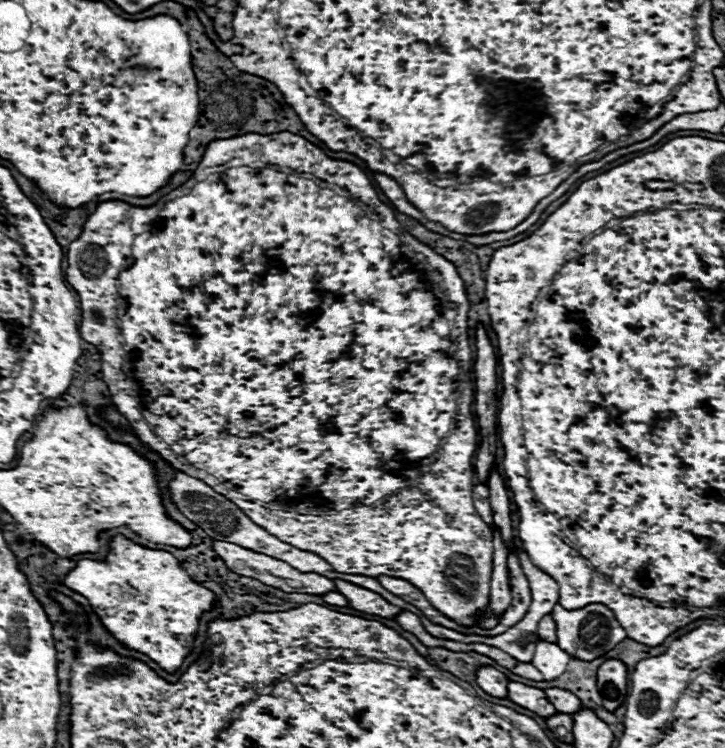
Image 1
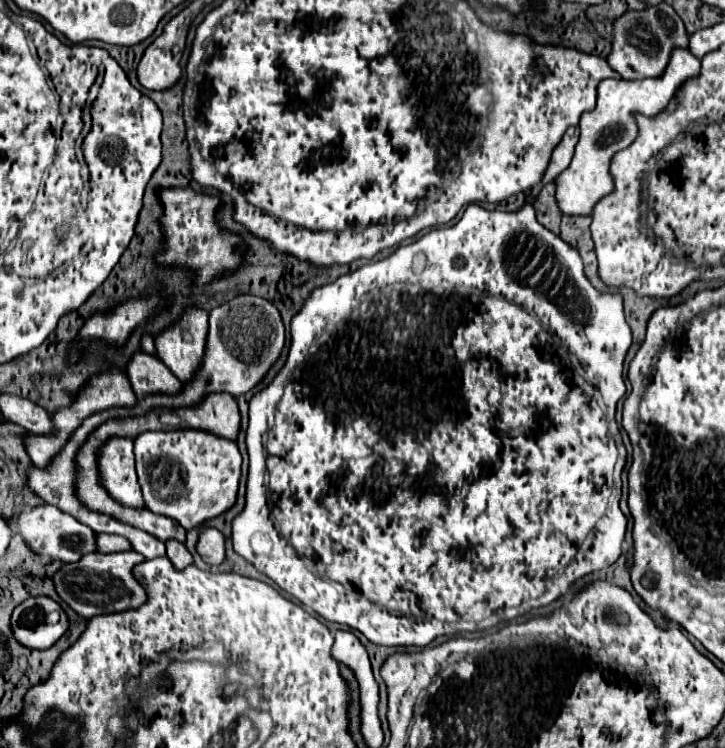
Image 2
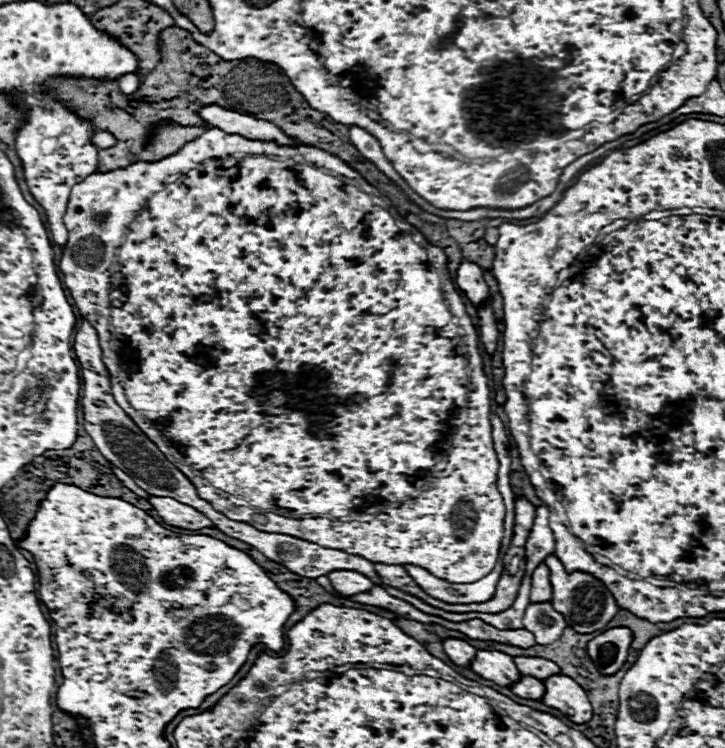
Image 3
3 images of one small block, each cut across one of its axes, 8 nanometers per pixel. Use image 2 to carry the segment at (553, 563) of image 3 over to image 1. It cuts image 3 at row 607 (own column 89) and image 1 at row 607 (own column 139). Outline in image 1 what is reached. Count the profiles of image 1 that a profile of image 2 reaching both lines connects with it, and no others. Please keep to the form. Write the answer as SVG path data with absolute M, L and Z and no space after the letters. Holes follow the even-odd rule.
M556 604L552 608L552 618L556 622L556 636L560 648L566 650L570 656L578 656L580 660L594 660L598 656L604 656L622 638L626 638L626 632L614 618L614 612L610 612L610 608L602 604L588 604L578 610L566 610L560 604Z

